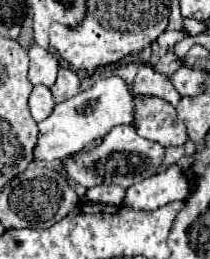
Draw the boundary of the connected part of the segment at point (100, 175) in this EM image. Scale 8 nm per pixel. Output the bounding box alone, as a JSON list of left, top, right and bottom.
[64,125,164,189]

